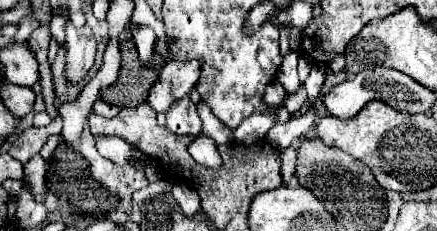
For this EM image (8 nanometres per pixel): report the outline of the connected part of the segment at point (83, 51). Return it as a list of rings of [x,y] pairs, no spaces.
[[[66,22],[66,82],[78,84],[84,80],[96,58],[96,38],[88,26],[74,28]]]

